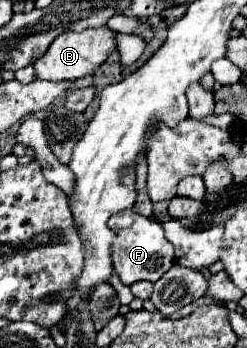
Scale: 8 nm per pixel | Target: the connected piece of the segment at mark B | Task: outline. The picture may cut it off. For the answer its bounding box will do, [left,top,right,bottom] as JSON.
[33,27,115,81]

